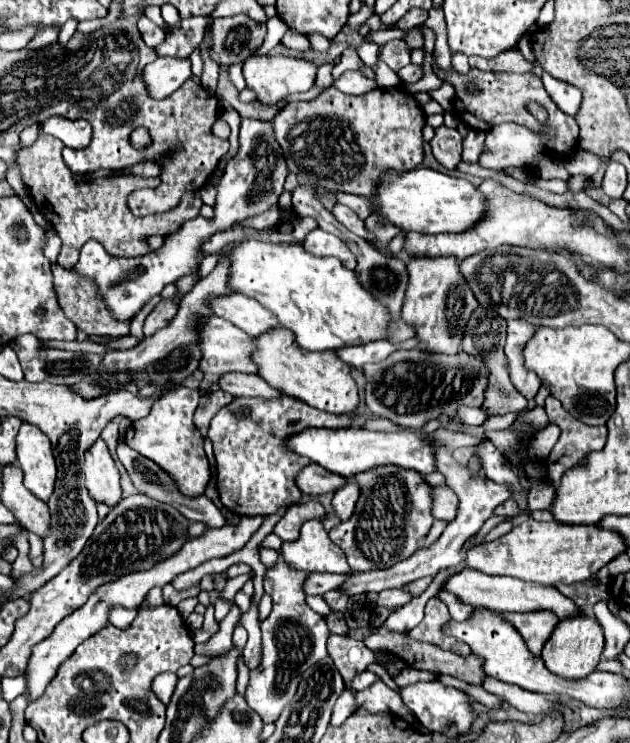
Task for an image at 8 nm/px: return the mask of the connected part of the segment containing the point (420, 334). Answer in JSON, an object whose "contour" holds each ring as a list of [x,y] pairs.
{"contour":[[[411,258],[407,262],[409,288],[401,318],[413,324],[419,348],[429,354],[457,354],[469,316],[479,306],[467,288],[455,258]]]}

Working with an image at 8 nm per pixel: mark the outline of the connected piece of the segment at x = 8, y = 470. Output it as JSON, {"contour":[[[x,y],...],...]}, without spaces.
{"contour":[[[15,464],[3,466],[3,476],[1,476],[1,502],[5,508],[13,512],[17,522],[29,530],[35,532],[37,536],[47,536],[49,534],[49,508],[43,500],[37,500],[25,486],[23,486],[23,476],[21,468]]]}

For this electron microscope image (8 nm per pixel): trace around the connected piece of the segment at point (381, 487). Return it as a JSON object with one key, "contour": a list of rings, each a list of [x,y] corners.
{"contour":[[[371,468],[369,472],[359,472],[351,476],[361,488],[355,512],[351,520],[339,524],[329,532],[331,542],[335,542],[347,556],[351,570],[367,572],[375,568],[389,568],[417,550],[419,538],[423,538],[433,524],[433,486],[423,480],[419,472],[409,472],[407,468]]]}

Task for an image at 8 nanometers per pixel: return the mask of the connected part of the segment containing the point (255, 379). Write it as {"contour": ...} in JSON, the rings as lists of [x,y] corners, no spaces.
{"contour":[[[227,372],[225,376],[219,378],[219,388],[229,392],[231,396],[261,396],[261,398],[281,396],[281,392],[271,388],[261,376],[243,372]]]}

